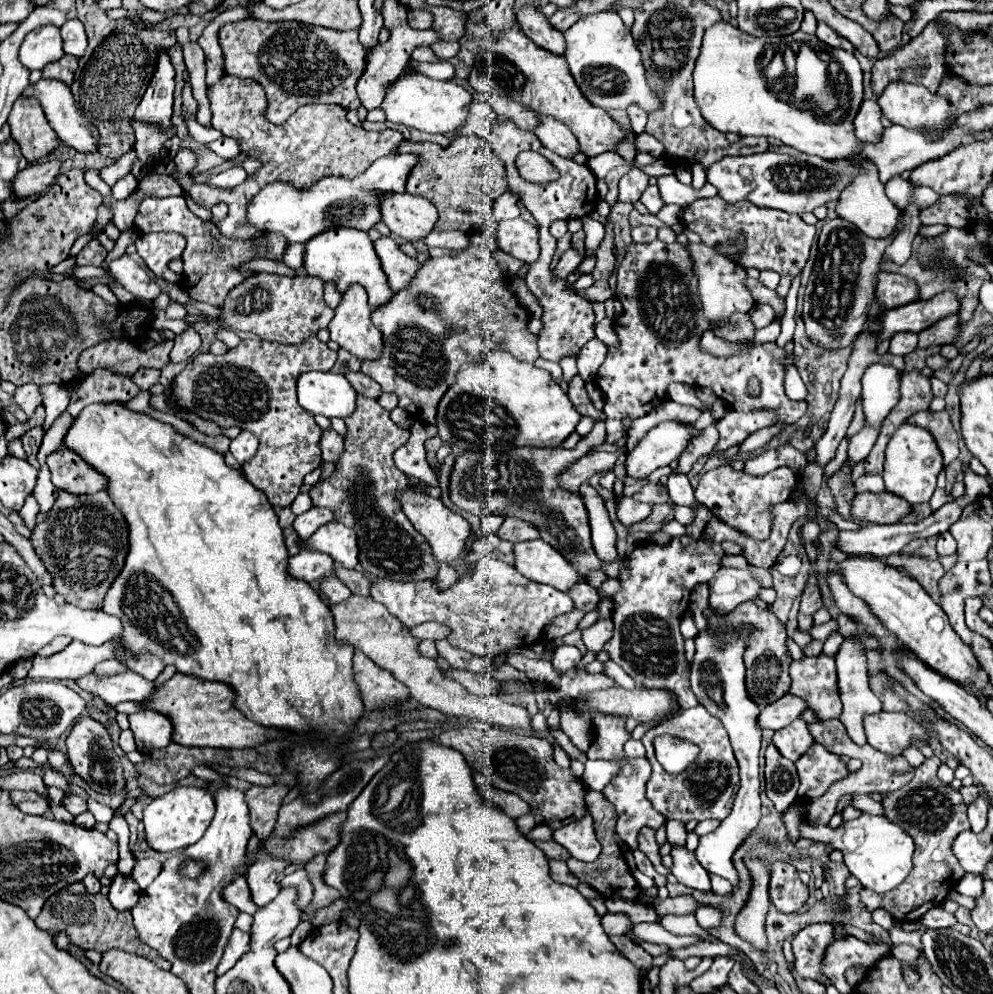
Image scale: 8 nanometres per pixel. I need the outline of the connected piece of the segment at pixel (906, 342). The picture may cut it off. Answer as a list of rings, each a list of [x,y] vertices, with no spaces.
[[[895,333],[891,339],[889,351],[893,355],[907,355],[907,353],[915,351],[915,347],[917,347],[917,335],[915,333]]]

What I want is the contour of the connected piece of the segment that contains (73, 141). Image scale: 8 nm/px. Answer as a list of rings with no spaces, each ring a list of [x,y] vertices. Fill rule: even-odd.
[[[39,79],[25,89],[25,95],[35,97],[41,103],[47,121],[65,145],[83,153],[97,149],[97,129],[93,129],[93,125],[77,111],[71,87],[61,81]]]

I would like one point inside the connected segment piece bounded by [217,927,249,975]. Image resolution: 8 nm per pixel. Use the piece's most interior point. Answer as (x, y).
(238, 942)

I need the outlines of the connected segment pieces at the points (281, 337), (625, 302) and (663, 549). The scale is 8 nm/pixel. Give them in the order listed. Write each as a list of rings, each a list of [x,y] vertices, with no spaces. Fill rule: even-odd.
[[[253,273],[229,291],[225,305],[221,307],[219,323],[233,331],[255,333],[265,341],[293,345],[305,341],[305,337],[317,335],[319,329],[329,325],[329,319],[333,319],[333,309],[329,309],[323,301],[323,285],[319,277]]]
[[[655,239],[647,245],[631,245],[617,269],[617,299],[623,305],[623,313],[613,321],[613,329],[621,345],[609,349],[595,377],[605,399],[607,443],[617,443],[627,435],[625,419],[635,421],[663,403],[665,387],[671,381],[691,387],[709,387],[719,399],[739,411],[777,409],[779,421],[791,425],[805,415],[807,401],[793,401],[785,393],[785,367],[793,365],[793,355],[785,353],[777,343],[754,342],[755,327],[750,313],[734,313],[731,323],[720,323],[719,329],[709,325],[701,311],[697,279],[691,273],[689,255],[681,243],[665,245]],[[706,330],[731,343],[747,343],[749,349],[733,357],[707,355],[699,351],[699,337]],[[753,377],[759,379],[759,395],[755,397],[749,393],[749,381]]]
[[[801,495],[801,501],[789,505],[789,501],[781,503],[781,505],[771,505],[771,513],[773,513],[773,525],[771,525],[771,535],[767,541],[753,541],[749,537],[743,537],[739,531],[727,527],[725,523],[721,523],[705,505],[697,503],[695,507],[691,507],[695,517],[689,525],[685,525],[685,535],[673,537],[669,545],[657,545],[653,541],[643,541],[625,561],[623,567],[619,571],[619,579],[621,579],[621,593],[617,593],[613,597],[613,623],[615,623],[615,633],[613,639],[605,643],[605,651],[609,653],[609,657],[629,675],[635,679],[637,685],[645,685],[645,687],[655,687],[655,689],[667,689],[673,691],[679,701],[681,701],[681,709],[689,709],[697,705],[697,697],[693,695],[693,691],[689,689],[689,661],[685,657],[685,649],[683,649],[683,635],[679,631],[679,623],[683,613],[689,607],[689,597],[691,591],[699,585],[699,583],[709,583],[717,569],[721,569],[721,559],[723,559],[723,549],[721,543],[723,541],[733,541],[737,545],[743,547],[743,555],[757,567],[765,567],[769,569],[777,555],[781,553],[783,545],[787,543],[787,533],[789,527],[795,519],[803,519],[807,513],[807,497]]]

